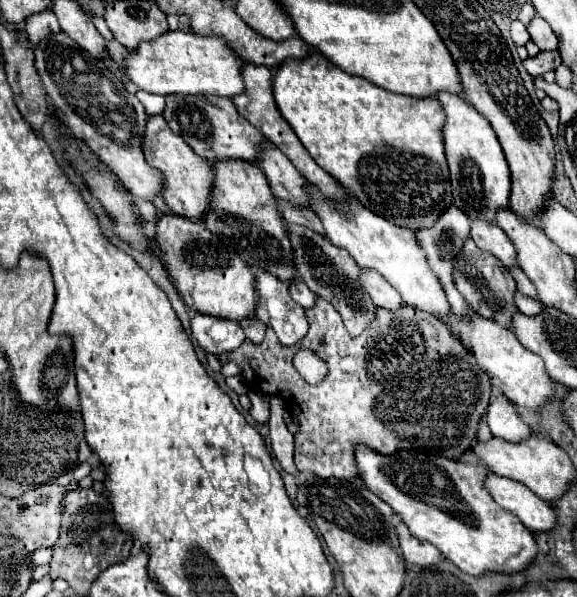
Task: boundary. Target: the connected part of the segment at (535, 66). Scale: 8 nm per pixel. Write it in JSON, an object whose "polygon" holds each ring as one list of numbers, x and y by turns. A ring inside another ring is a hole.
{"polygon":[[553,50,553,52,541,52,541,54,535,56,535,58,523,60,523,66,525,66,527,74,533,76,533,78,543,76,543,74,549,72,549,70,555,70,559,64,561,64,561,56,559,56,557,50]]}

